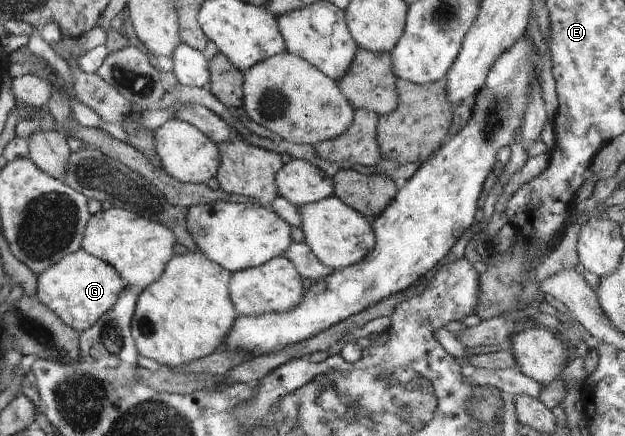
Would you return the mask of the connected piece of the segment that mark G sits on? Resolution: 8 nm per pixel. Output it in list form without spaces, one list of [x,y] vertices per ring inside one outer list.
[[[81,247],[39,274],[35,295],[47,309],[54,311],[55,315],[58,315],[65,325],[72,327],[80,334],[87,331],[109,309],[113,309],[113,305],[117,303],[117,299],[125,287],[126,284],[123,283],[123,279],[111,265],[102,259],[89,255]]]

